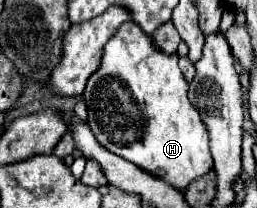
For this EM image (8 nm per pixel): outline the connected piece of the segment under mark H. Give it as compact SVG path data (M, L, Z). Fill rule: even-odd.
M125 23L107 41L101 57L101 67L89 77L83 91L83 101L87 103L89 111L87 125L93 129L93 135L105 149L117 153L119 157L125 157L151 175L161 177L175 189L185 191L193 179L205 175L213 167L213 159L209 151L209 133L187 97L187 81L183 79L177 61L177 53L169 55L157 49L153 39L137 23Z

